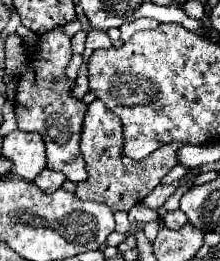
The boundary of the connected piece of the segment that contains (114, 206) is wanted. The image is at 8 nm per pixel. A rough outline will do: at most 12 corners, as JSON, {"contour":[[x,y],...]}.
{"contour":[[89,104],[81,152],[81,200],[113,212],[139,204],[179,164],[169,142],[125,166],[123,124]]}

